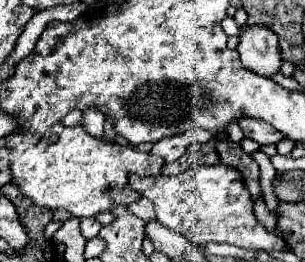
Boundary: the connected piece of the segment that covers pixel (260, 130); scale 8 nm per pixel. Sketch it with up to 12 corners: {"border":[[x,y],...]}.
{"border":[[239,120],[243,134],[257,144],[277,144],[283,132],[263,120]]}

